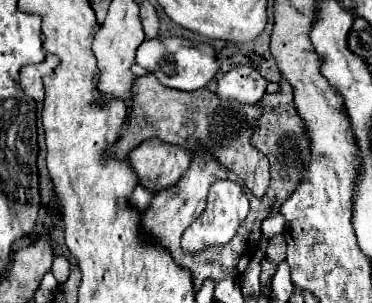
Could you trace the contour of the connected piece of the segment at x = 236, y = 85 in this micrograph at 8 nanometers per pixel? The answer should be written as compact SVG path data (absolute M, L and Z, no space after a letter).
M234 67L218 79L216 93L222 99L236 99L240 103L258 103L266 93L268 81L252 67Z

